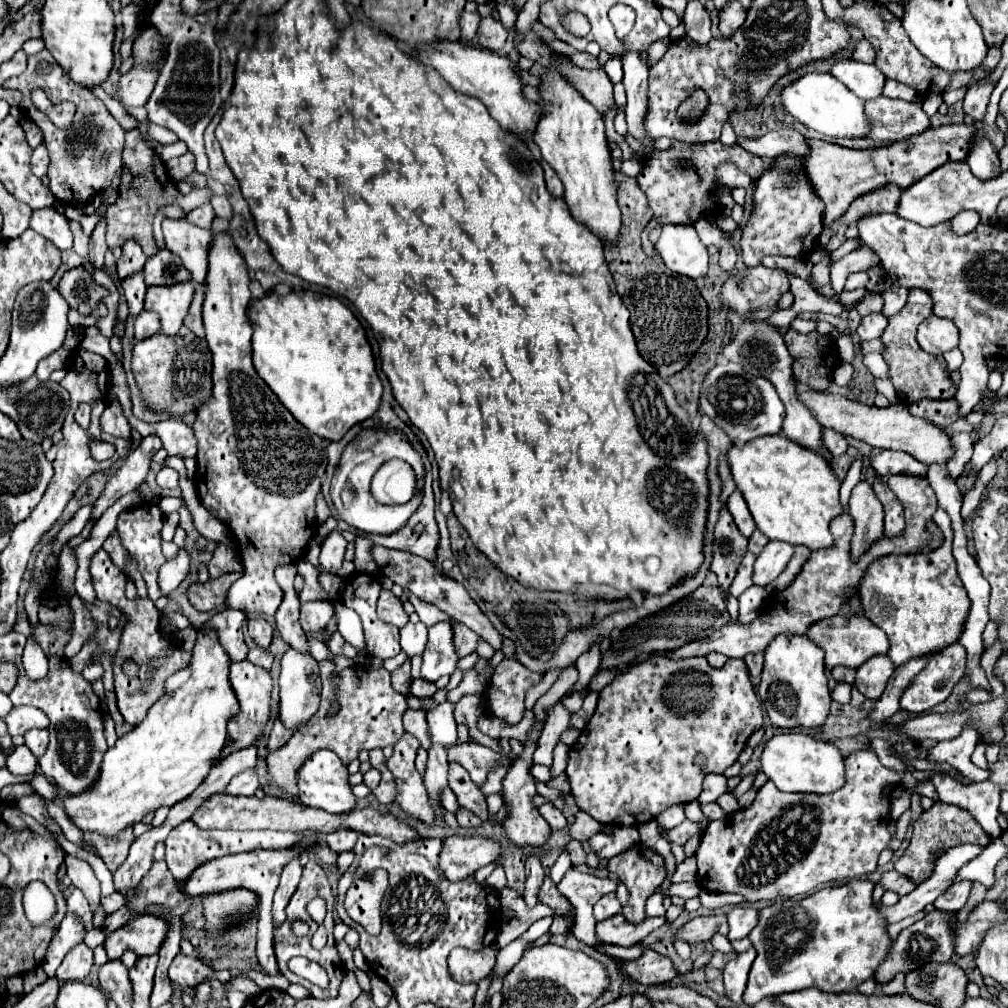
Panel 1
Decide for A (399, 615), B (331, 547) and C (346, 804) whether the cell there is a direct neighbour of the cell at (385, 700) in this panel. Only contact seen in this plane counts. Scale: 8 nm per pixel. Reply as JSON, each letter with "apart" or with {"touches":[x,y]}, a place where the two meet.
{"A":"apart","B":"apart","C":{"touches":[308,757]}}

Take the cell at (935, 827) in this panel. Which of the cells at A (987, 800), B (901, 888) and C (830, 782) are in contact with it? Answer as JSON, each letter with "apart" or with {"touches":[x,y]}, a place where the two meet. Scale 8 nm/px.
{"A":{"touches":[970,814]},"B":{"touches":[906,876]},"C":"apart"}

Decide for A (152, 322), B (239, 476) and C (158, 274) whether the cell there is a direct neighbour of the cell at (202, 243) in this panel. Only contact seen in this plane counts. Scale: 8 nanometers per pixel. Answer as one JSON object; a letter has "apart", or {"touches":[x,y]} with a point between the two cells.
{"A":"apart","B":{"touches":[207,258]},"C":{"touches":[181,261]}}

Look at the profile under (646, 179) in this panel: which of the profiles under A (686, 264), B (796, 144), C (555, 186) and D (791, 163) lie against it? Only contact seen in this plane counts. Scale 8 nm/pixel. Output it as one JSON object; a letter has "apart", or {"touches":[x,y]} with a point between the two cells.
{"A":{"touches":[677,223]},"B":{"touches":[754,153]},"C":"apart","D":{"touches":[766,172]}}

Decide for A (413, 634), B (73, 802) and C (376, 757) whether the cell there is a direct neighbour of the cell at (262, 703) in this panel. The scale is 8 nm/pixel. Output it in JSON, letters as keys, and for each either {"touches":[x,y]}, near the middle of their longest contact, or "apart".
{"A":"apart","B":{"touches":[236,702]},"C":"apart"}

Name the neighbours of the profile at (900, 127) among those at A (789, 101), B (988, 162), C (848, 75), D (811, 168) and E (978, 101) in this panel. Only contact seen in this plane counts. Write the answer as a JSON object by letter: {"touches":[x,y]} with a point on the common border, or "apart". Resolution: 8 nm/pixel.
{"A":{"touches":[866,118]},"B":"apart","C":{"touches":[872,97]},"D":{"touches":[908,137]},"E":"apart"}

